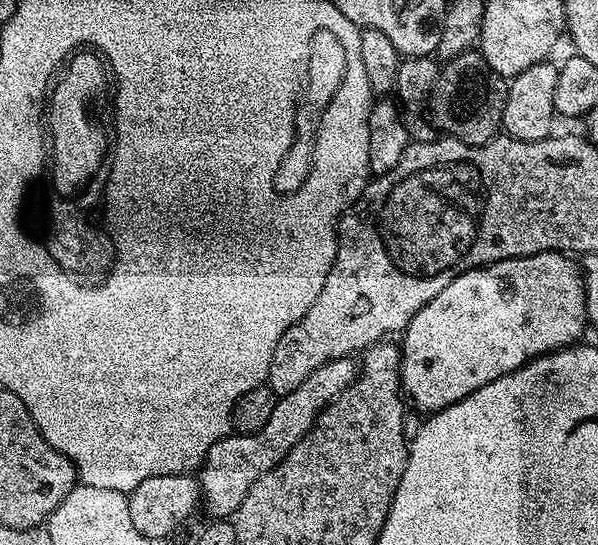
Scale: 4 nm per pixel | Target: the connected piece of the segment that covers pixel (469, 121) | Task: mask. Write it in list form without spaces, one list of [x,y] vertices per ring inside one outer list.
[[[479,50],[464,51],[458,57],[447,60],[439,68],[439,75],[434,81],[430,98],[430,111],[432,107],[430,119],[436,131],[443,133],[449,139],[457,139],[471,147],[481,147],[482,144],[497,138],[504,121],[508,85],[509,80],[502,78],[498,73],[494,73],[494,69],[490,69],[490,65]]]

